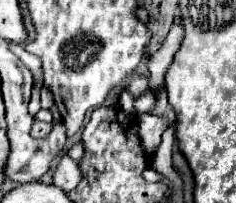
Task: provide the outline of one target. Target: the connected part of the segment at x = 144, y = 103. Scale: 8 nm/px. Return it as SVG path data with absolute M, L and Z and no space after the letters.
M146 92L146 94L142 94L142 96L134 102L134 106L136 106L136 110L138 110L138 112L148 112L150 108L154 108L154 102L156 102L154 94Z

